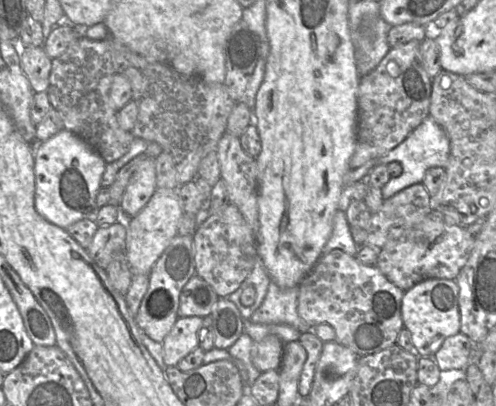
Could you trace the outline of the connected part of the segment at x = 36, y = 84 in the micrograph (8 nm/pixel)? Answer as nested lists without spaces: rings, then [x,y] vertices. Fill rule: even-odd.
[[[26,47],[20,54],[22,70],[35,93],[47,92],[50,83],[52,59],[44,48]]]

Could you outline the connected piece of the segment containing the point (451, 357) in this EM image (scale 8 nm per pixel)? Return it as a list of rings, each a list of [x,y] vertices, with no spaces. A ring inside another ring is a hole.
[[[459,332],[444,340],[434,354],[434,360],[443,372],[464,370],[473,359],[474,346],[465,334]]]

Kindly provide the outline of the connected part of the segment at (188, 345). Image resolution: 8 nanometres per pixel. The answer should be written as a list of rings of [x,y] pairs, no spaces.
[[[178,317],[170,332],[165,336],[163,359],[167,367],[176,366],[181,359],[199,346],[199,330],[204,317]]]

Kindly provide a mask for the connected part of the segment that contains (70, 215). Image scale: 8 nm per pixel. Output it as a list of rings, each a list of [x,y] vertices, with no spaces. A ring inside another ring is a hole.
[[[63,129],[45,142],[38,142],[34,152],[35,209],[50,223],[66,229],[69,225],[88,219],[95,222],[98,216],[96,196],[101,188],[101,178],[106,162],[99,153],[76,134]]]

